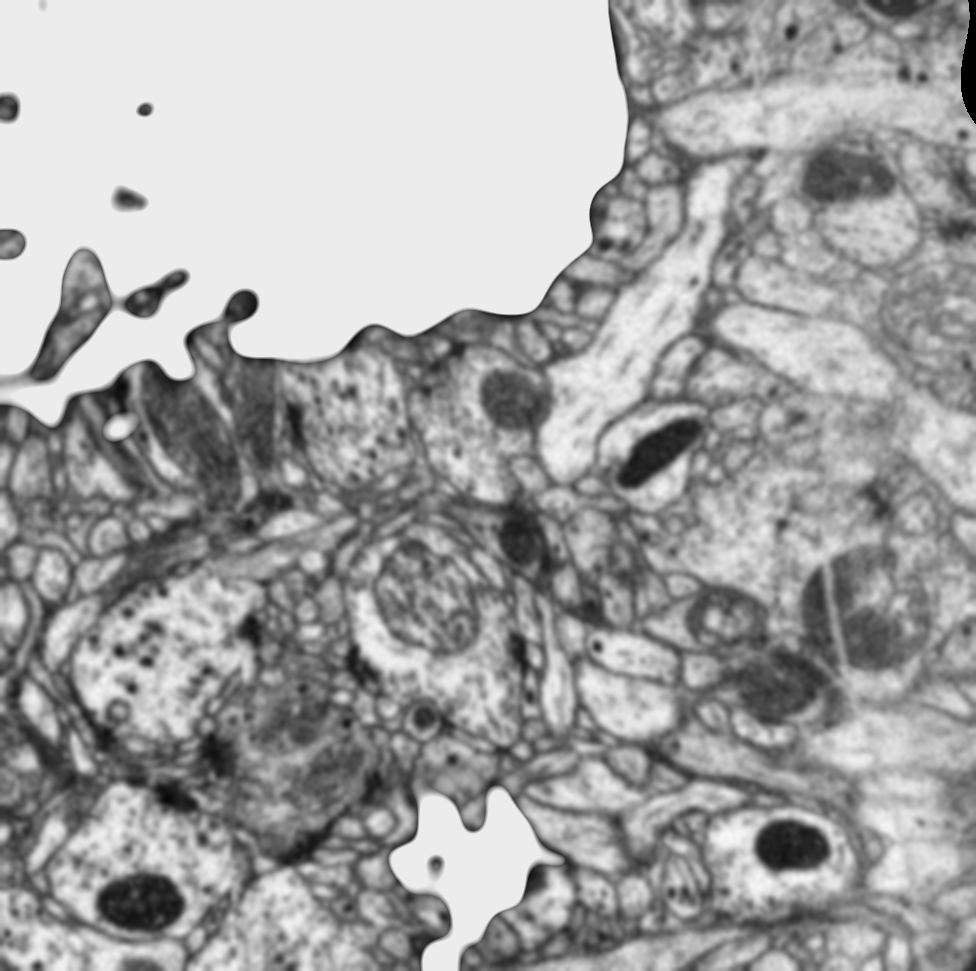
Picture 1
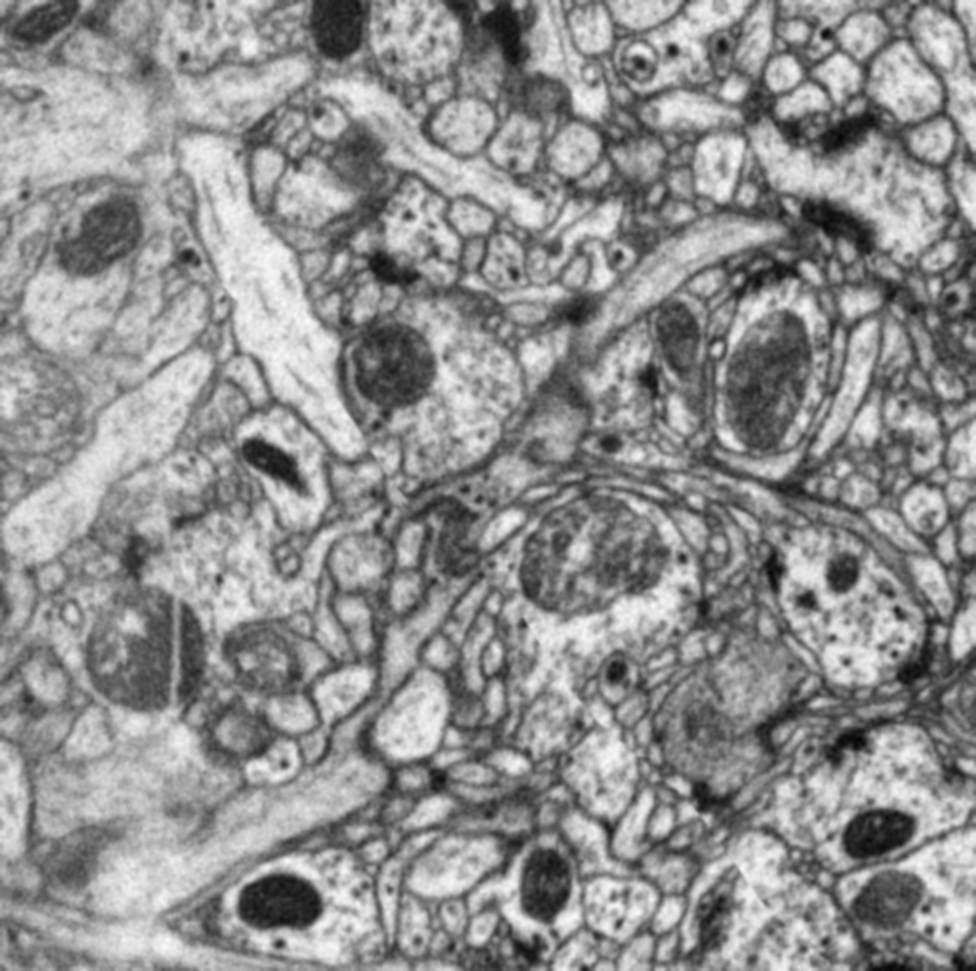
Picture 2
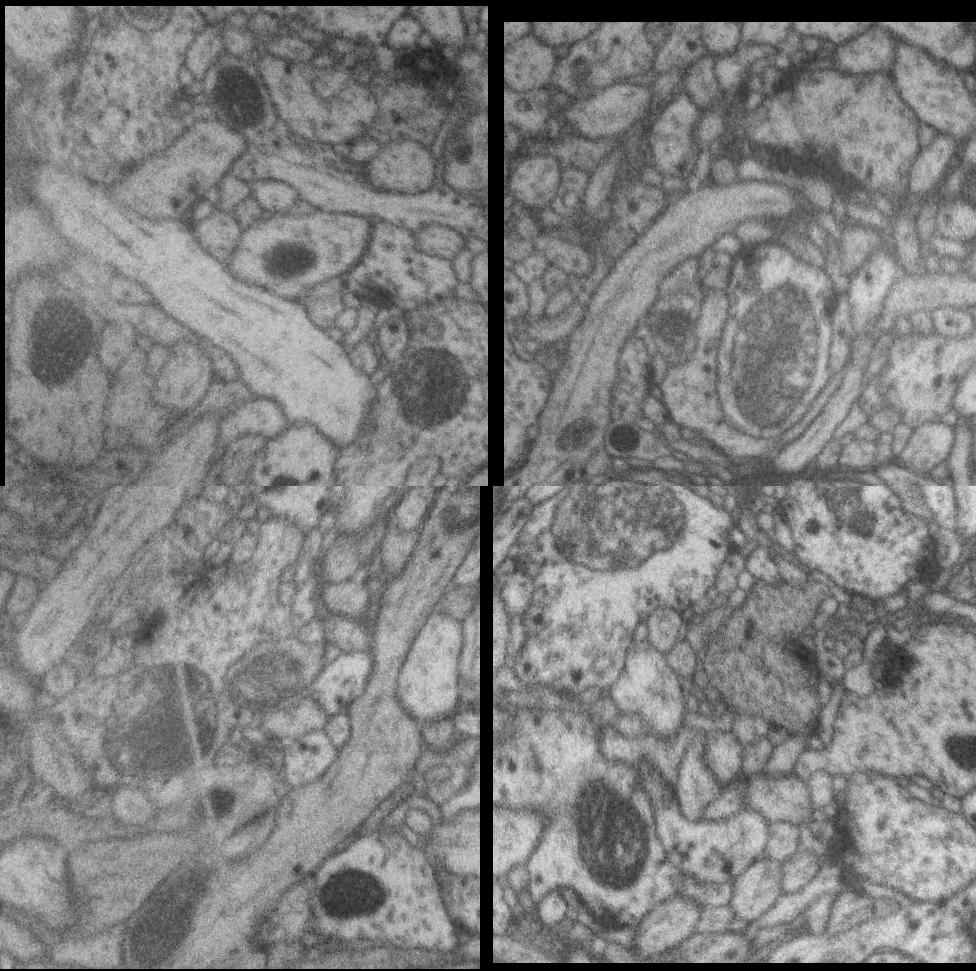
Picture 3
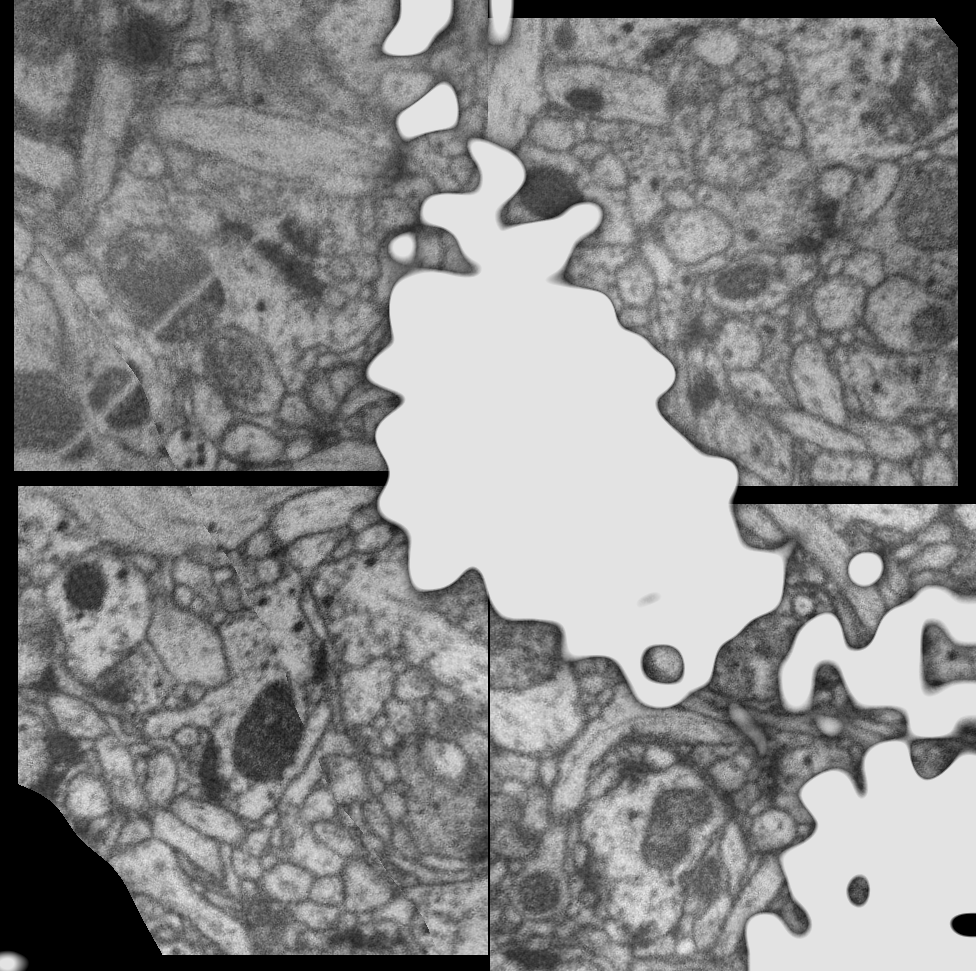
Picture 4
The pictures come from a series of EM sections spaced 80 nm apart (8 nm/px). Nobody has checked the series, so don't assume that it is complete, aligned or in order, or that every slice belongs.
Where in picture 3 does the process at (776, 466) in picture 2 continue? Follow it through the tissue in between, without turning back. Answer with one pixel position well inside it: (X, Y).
(691, 391)

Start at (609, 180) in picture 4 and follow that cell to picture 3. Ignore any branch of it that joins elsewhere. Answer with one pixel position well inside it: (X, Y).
(274, 195)

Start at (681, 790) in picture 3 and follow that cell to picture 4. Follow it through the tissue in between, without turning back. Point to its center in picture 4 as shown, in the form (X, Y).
(323, 806)

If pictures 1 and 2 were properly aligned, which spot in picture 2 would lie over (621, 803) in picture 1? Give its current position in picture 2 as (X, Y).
(438, 827)

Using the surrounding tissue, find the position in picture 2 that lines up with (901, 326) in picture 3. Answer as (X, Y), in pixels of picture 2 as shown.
(893, 366)

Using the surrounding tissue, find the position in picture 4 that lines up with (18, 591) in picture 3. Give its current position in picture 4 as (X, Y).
(192, 75)

